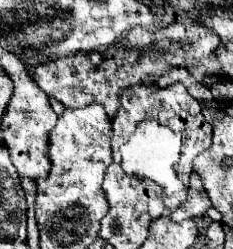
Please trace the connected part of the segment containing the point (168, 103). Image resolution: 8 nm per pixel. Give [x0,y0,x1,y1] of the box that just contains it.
[111,84,211,150]

